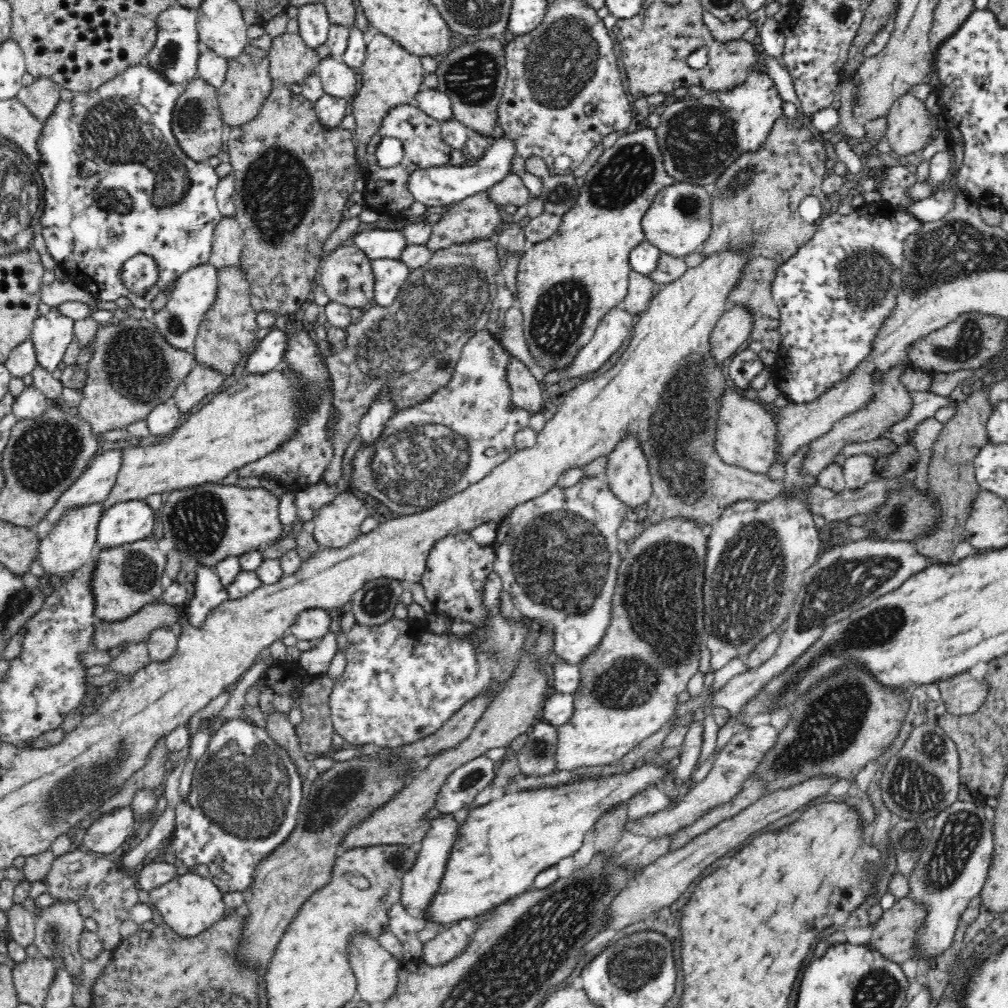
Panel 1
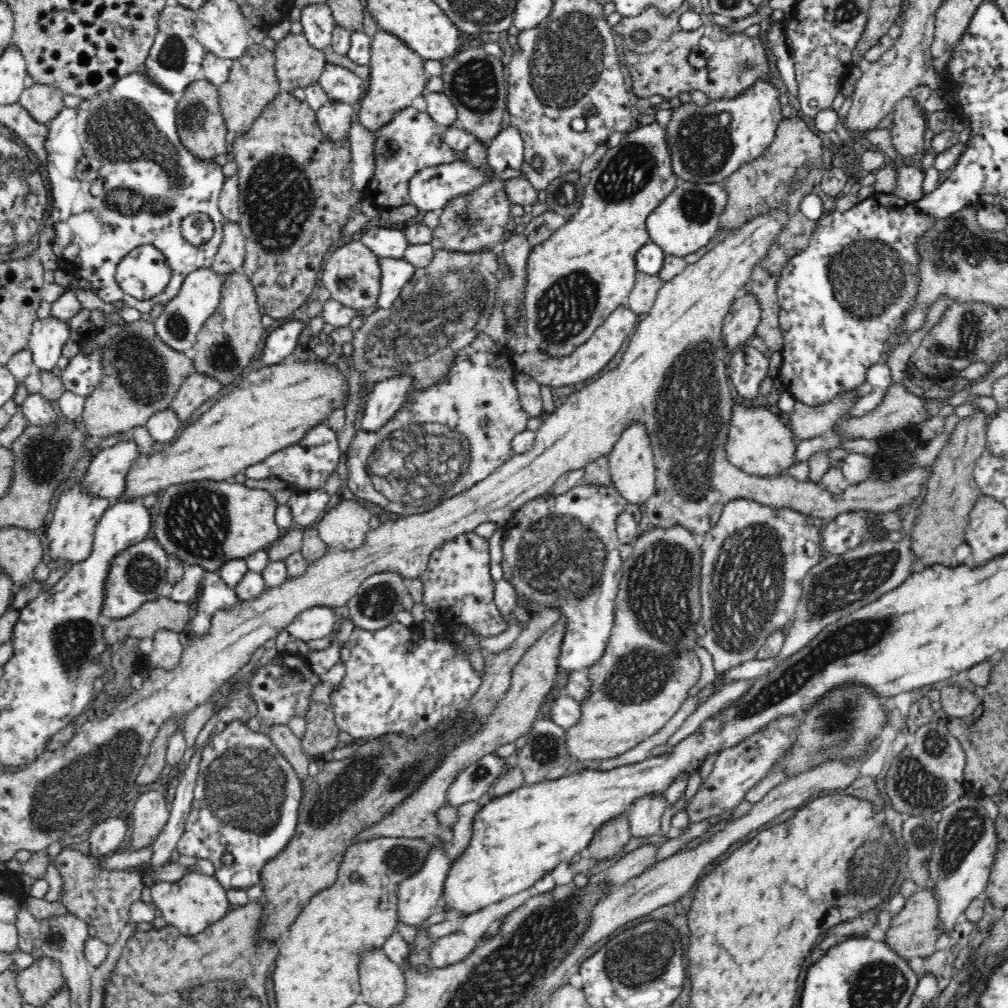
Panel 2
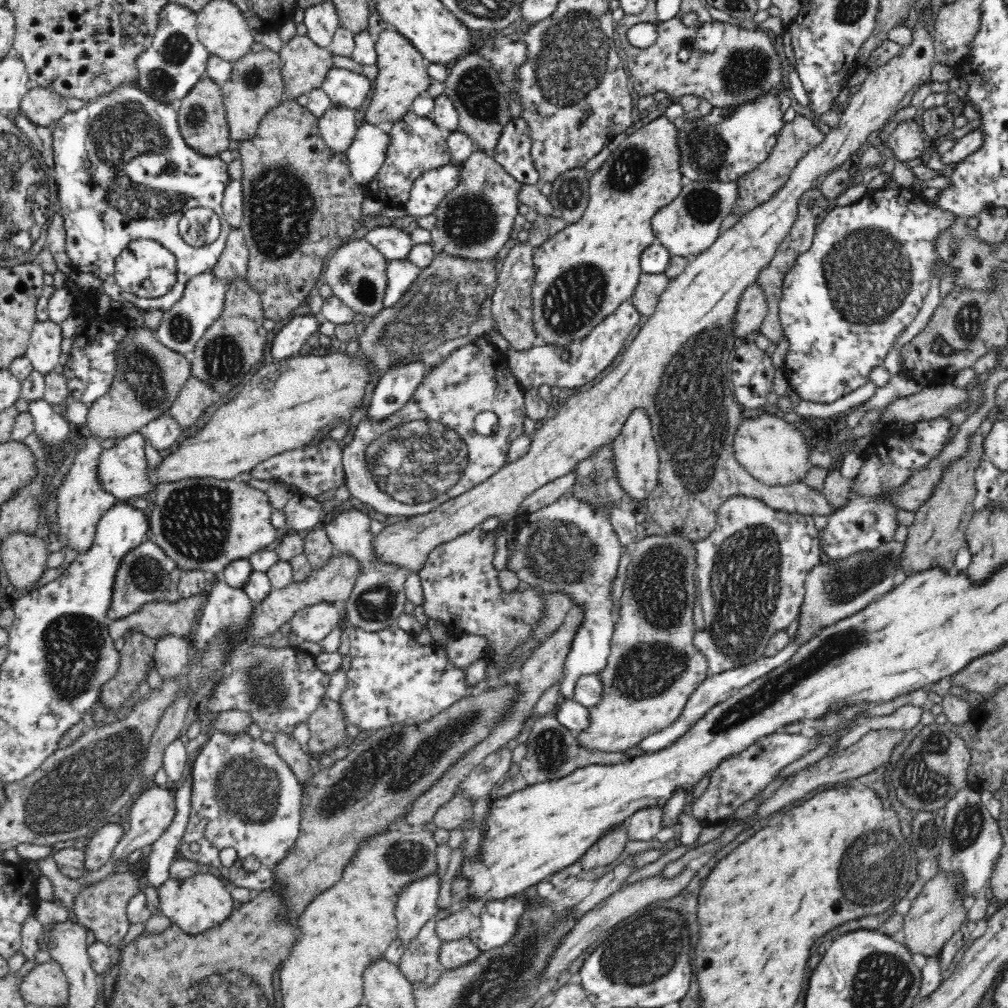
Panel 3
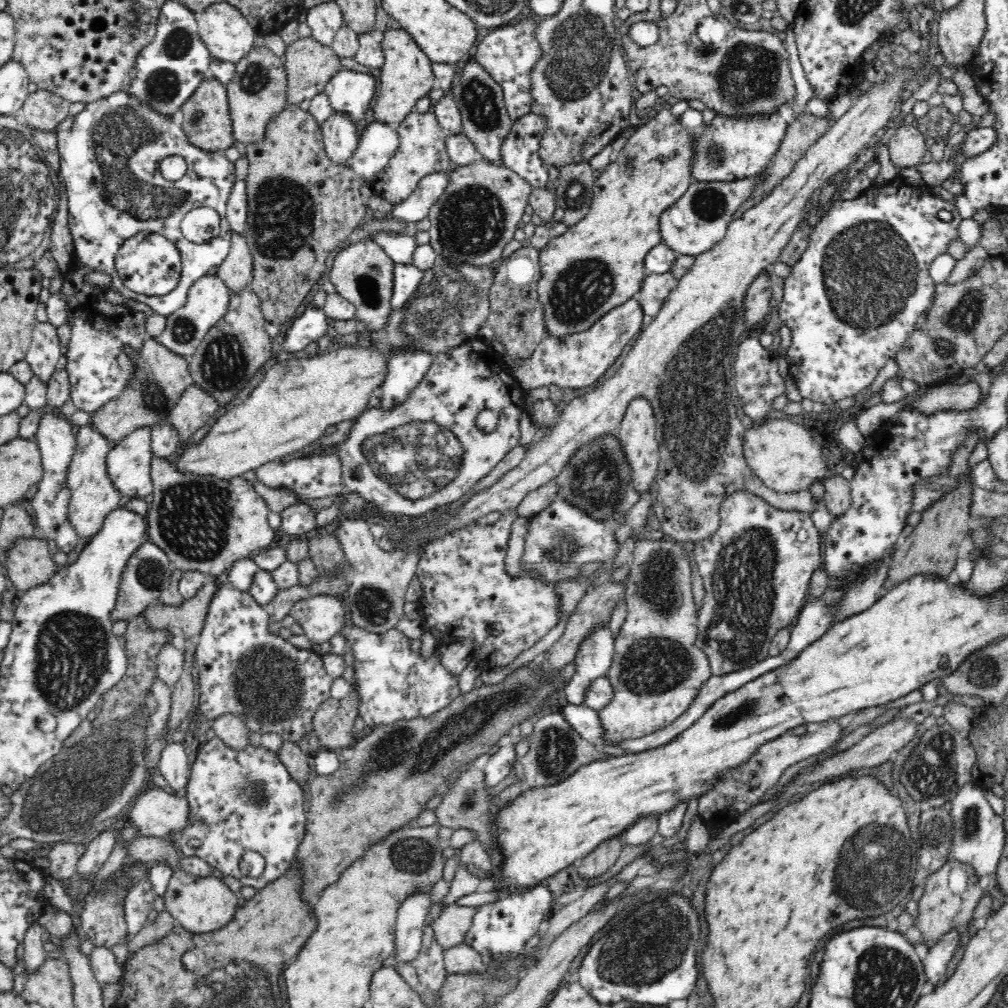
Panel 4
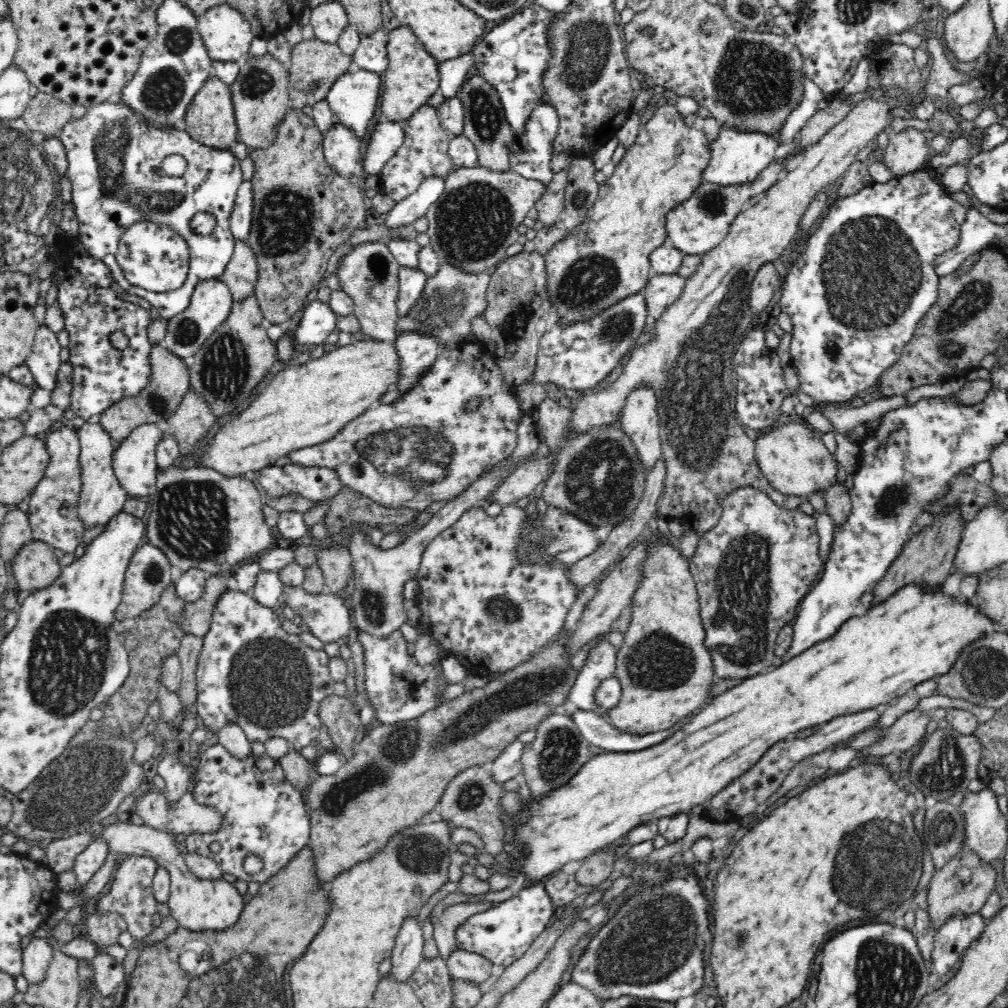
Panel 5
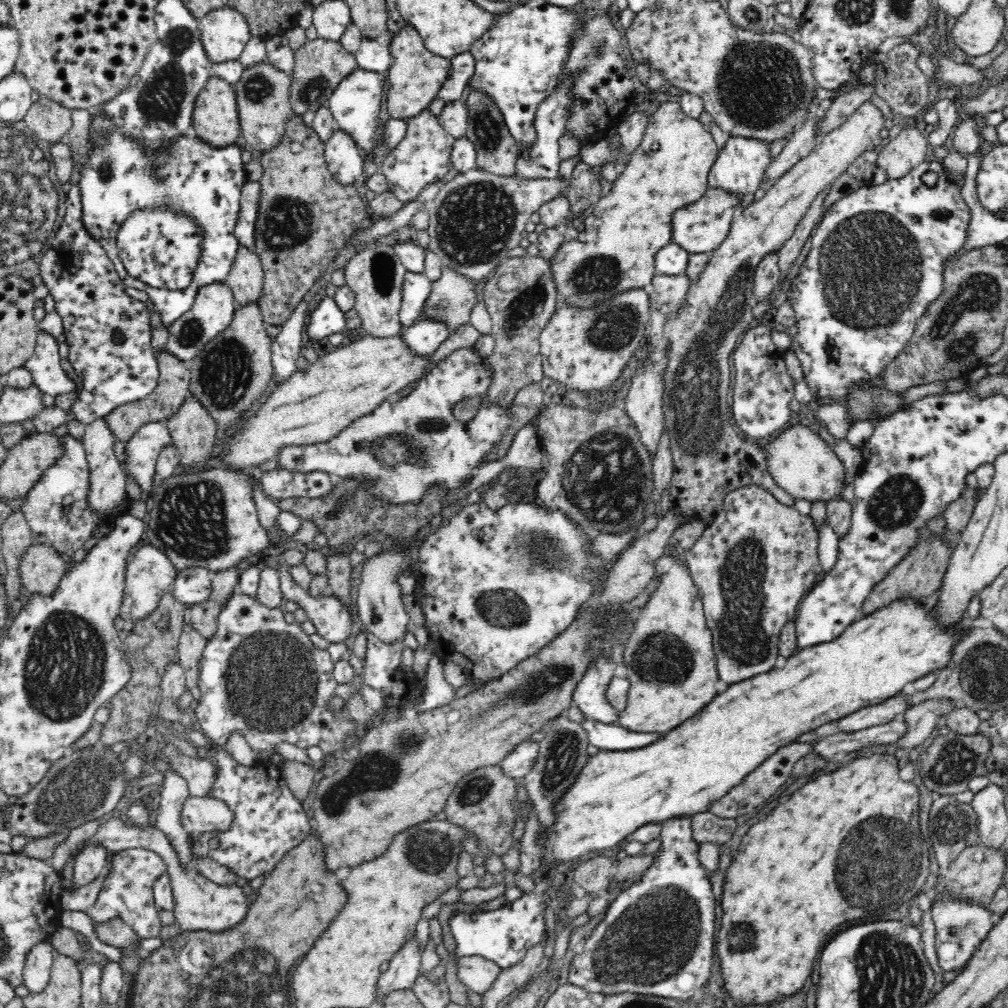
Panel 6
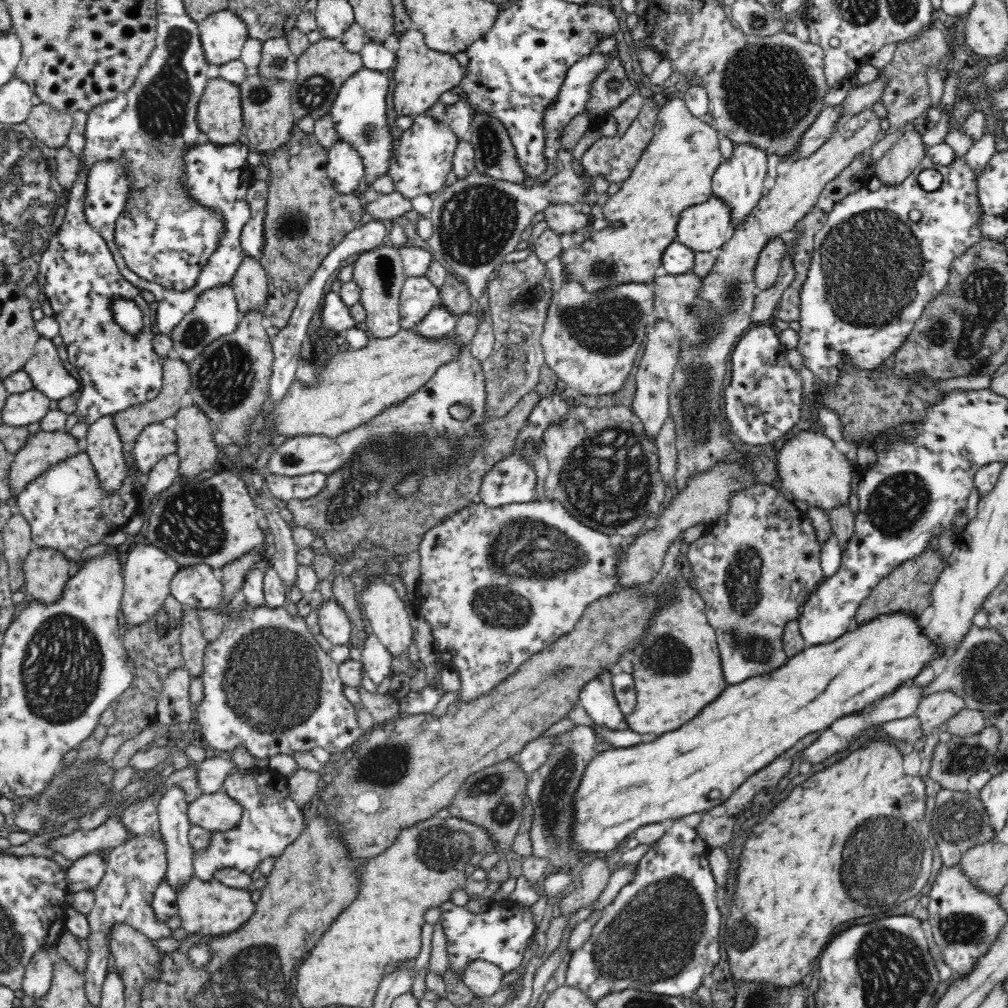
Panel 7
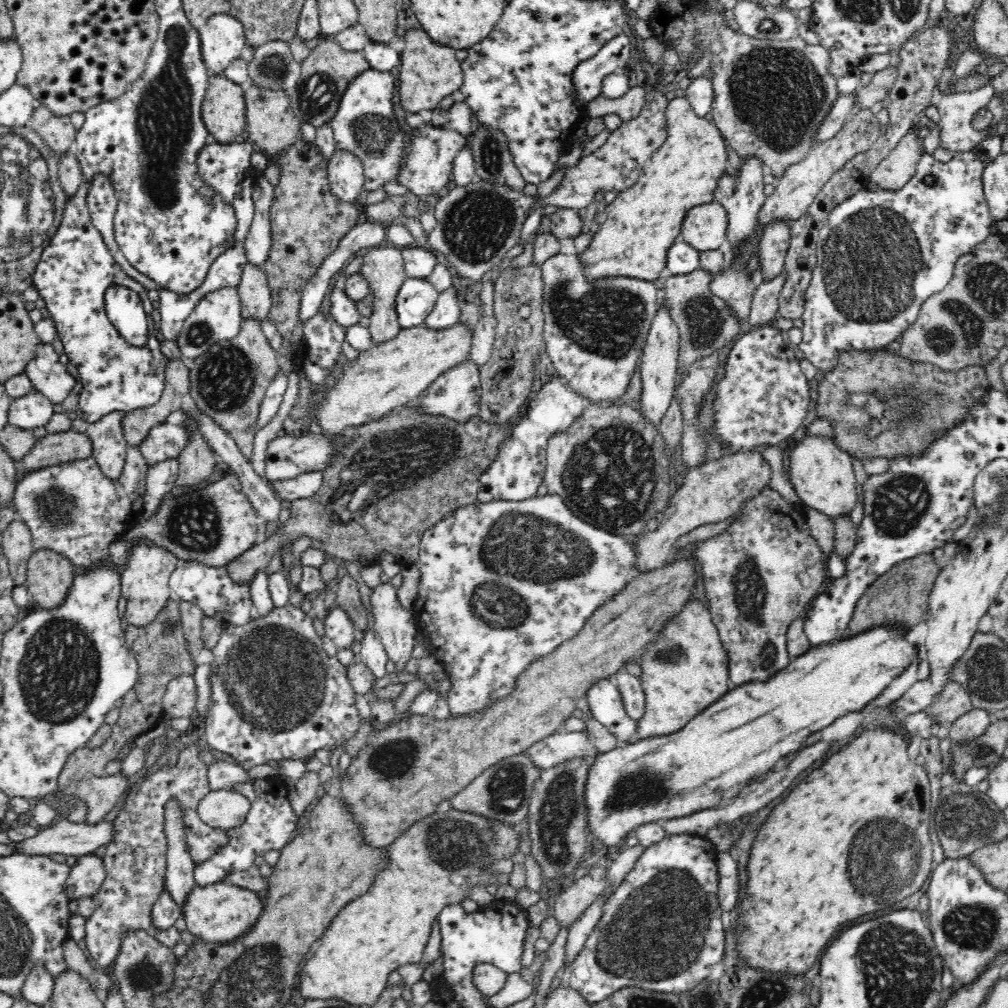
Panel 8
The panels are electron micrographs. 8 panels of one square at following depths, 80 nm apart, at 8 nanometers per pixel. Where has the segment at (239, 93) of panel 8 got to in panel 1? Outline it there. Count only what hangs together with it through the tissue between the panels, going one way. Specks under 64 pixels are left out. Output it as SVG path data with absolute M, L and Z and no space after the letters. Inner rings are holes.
M196 77L185 83L174 108L170 127L180 145L182 152L186 153L196 162L206 162L216 156L222 148L222 126L224 121L219 109L217 89L208 84L204 79Z

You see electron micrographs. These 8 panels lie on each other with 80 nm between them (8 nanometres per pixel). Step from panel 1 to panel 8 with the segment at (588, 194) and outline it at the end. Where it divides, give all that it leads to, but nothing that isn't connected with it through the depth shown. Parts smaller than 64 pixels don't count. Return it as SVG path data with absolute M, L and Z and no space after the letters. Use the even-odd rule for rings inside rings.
M686 97L669 100L664 112L664 125L666 140L662 140L662 144L650 154L650 160L642 164L642 174L638 181L619 192L606 206L606 217L601 221L599 229L591 234L589 245L577 254L587 283L608 277L646 279L648 282L657 280L664 270L668 249L680 239L680 226L686 212L694 206L714 201L714 190L729 165L722 133L714 123L694 113Z

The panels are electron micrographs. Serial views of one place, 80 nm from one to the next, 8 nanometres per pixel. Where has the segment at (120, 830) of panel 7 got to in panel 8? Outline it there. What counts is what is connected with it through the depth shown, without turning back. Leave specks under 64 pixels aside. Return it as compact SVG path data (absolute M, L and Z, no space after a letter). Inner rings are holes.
M65 818L57 819L51 826L39 829L33 838L16 843L17 852L22 854L50 855L64 854L65 857L81 858L84 855L97 854L113 841L115 830L112 821L100 821L95 825L72 823Z

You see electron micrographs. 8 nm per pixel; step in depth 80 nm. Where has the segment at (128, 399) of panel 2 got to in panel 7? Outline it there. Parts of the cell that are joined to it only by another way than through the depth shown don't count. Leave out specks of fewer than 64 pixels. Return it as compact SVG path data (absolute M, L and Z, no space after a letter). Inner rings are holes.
M174 355L164 357L162 376L162 389L154 399L140 405L130 406L113 415L114 427L123 444L127 446L133 444L136 441L136 436L140 435L146 426L161 423L169 417L174 417L181 409L181 400L191 386L191 374L186 361L176 358Z

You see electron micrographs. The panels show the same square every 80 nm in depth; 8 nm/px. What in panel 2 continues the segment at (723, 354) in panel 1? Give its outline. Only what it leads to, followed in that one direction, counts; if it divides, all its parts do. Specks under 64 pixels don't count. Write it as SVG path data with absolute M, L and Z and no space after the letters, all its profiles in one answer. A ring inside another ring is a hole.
M739 295L722 320L724 349L732 354L756 332L760 322L760 305L754 295Z

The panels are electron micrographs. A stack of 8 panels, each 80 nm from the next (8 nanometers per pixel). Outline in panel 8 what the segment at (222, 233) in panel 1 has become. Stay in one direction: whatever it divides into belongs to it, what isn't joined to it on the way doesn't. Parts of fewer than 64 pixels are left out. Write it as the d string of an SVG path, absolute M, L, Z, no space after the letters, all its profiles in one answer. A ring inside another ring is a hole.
M248 262L242 268L240 282L235 286L240 297L240 308L244 319L266 320L272 299L267 276L262 266Z

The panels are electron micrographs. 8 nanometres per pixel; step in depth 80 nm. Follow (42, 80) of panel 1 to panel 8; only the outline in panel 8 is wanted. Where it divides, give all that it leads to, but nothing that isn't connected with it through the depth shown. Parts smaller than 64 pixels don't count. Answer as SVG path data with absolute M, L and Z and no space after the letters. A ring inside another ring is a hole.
M46 105L34 109L27 122L36 134L56 153L72 150L77 137L69 115L56 116Z

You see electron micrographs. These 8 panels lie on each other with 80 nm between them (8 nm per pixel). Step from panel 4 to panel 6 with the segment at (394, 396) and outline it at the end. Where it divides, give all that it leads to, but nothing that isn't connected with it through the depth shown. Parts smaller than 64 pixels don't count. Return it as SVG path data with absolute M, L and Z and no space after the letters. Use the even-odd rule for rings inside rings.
M424 319L416 324L404 327L400 332L406 347L416 357L428 359L448 337L446 324Z

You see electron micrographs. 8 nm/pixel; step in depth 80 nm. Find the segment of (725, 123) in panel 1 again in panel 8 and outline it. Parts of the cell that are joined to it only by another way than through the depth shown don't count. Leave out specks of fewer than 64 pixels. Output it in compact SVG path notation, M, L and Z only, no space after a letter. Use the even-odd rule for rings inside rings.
M748 156L748 158L740 158L738 168L733 168L733 173L727 170L722 174L721 180L717 183L714 190L714 201L719 202L727 210L728 228L727 238L730 240L731 248L738 246L744 238L748 238L750 234L756 232L756 224L758 224L758 210L762 208L766 196L764 195L764 166L763 160L757 156Z

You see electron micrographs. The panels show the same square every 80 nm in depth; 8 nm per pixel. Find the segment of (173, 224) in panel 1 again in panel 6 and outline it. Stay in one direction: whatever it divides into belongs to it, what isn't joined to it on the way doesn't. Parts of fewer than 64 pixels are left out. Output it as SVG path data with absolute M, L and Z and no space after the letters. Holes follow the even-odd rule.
M90 124L90 128L88 128L88 148L86 148L86 160L80 160L80 162L78 162L78 164L74 164L74 166L78 165L78 170L79 170L79 176L78 178L76 178L76 182L75 184L78 185L78 191L80 191L80 203L82 203L82 223L84 223L84 230L87 234L87 236L90 236L90 239L94 239L94 241L96 241L96 243L98 243L98 245L100 245L100 249L104 249L104 251L106 251L106 255L108 255L108 259L110 259L110 261L112 261L112 264L114 265L114 268L116 269L116 272L118 273L118 277L120 277L120 279L122 279L122 283L124 283L124 286L130 286L132 288L136 288L136 290L142 290L142 292L146 292L146 294L148 295L148 298L154 303L155 306L155 310L157 310L158 312L160 312L160 316L161 316L161 324L163 324L164 326L168 326L169 324L172 324L172 322L174 322L174 320L176 320L176 318L180 318L180 316L182 316L182 314L184 314L184 312L188 312L188 310L190 310L193 302L194 302L194 296L196 296L196 292L198 292L198 288L200 288L200 286L206 286L206 284L212 284L212 282L222 282L224 283L226 280L226 274L228 274L228 272L230 272L230 268L232 268L232 264L234 264L234 258L236 258L236 252L238 250L238 246L240 246L240 243L238 242L238 239L236 238L236 235L234 235L234 226L236 226L236 218L238 218L238 212L240 212L240 192L242 190L242 186L243 184L246 182L246 176L245 176L245 172L243 169L243 162L242 162L242 154L240 153L241 150L241 146L240 143L234 144L232 146L225 146L225 147L213 147L210 146L207 142L204 142L202 140L200 140L198 137L194 136L194 137L190 137L190 136L176 136L176 138L174 138L174 140L170 140L170 142L166 142L166 144L164 144L164 146L156 146L156 148L145 148L145 146L143 146L143 144L141 144L141 139L137 138L137 136L129 136L129 134L125 134L125 132L122 132L121 130L117 130L117 126L110 126L110 130L108 130L108 132L102 132L102 134L100 134L100 136L95 136L95 134L93 134L93 130L91 130L91 124ZM140 209L164 209L168 210L168 211L172 211L172 213L174 213L174 215L184 215L184 217L188 217L188 219L192 219L192 221L198 223L198 225L200 225L200 227L202 227L202 234L200 234L200 237L202 237L202 240L200 240L200 256L198 256L198 262L196 262L196 268L194 268L194 274L192 274L192 280L190 280L190 284L188 284L188 286L186 286L186 288L182 289L182 290L168 290L168 289L157 289L157 288L152 288L142 282L140 282L138 279L134 279L132 277L130 277L130 275L128 275L128 273L126 272L126 269L124 269L124 265L122 264L122 261L120 260L120 257L118 256L118 252L119 252L119 248L117 245L117 230L120 228L120 226L122 226L122 223L133 213L136 212L137 210Z

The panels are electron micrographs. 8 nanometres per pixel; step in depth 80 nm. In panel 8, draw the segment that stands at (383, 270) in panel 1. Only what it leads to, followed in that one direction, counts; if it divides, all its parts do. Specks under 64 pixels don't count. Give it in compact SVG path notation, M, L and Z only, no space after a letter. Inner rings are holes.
M407 278L397 294L396 312L401 328L417 327L432 312L439 292L424 278Z

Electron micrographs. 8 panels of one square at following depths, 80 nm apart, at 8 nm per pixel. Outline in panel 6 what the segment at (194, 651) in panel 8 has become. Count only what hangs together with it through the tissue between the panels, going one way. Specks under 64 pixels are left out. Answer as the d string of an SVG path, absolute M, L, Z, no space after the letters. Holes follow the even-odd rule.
M190 623L184 625L176 653L180 667L184 670L185 674L185 691L190 691L197 686L199 663L202 659L202 652L206 642L207 639L200 635Z

